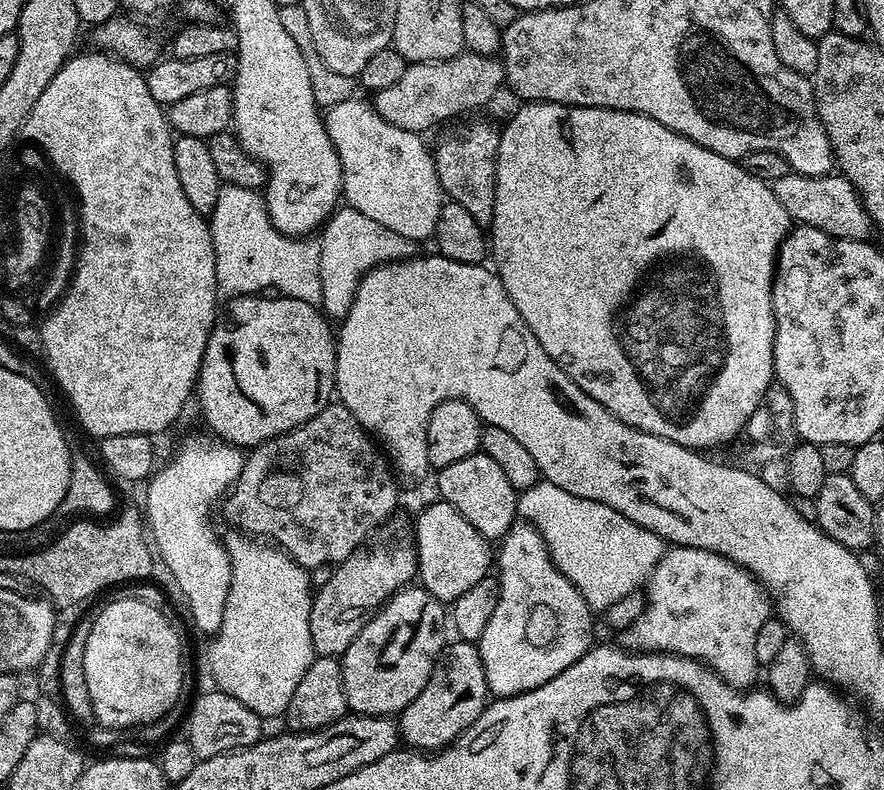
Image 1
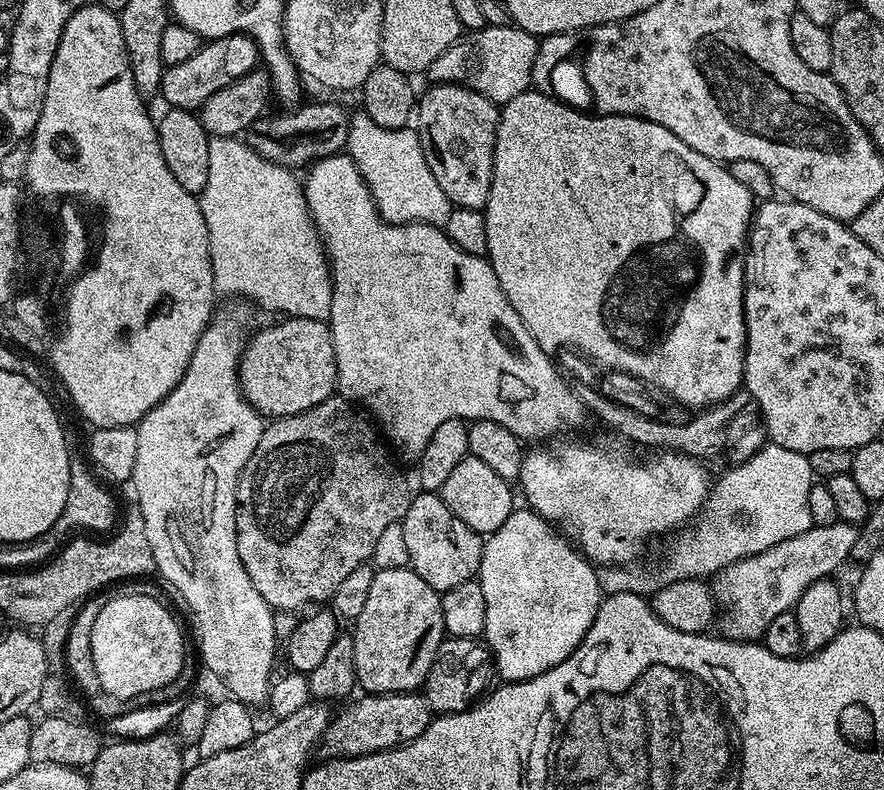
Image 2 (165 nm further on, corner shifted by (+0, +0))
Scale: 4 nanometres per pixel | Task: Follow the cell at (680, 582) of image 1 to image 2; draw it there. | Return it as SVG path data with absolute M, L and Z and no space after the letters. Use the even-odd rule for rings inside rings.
M837 522L830 526L814 526L798 538L788 538L786 542L780 542L778 546L772 546L770 550L764 550L762 554L754 554L726 566L722 571L716 573L711 581L712 594L716 598L716 603L722 609L723 616L719 621L721 637L730 640L743 640L745 642L756 642L763 637L766 626L770 626L770 621L778 618L778 614L791 612L795 609L798 598L816 580L827 580L843 566L844 560L850 557L851 550L857 535L857 525Z

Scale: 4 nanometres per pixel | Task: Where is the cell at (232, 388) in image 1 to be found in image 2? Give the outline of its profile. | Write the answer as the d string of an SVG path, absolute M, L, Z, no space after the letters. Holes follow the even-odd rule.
M297 316L279 322L251 333L240 362L240 390L265 418L305 412L337 391L336 355L327 323Z

